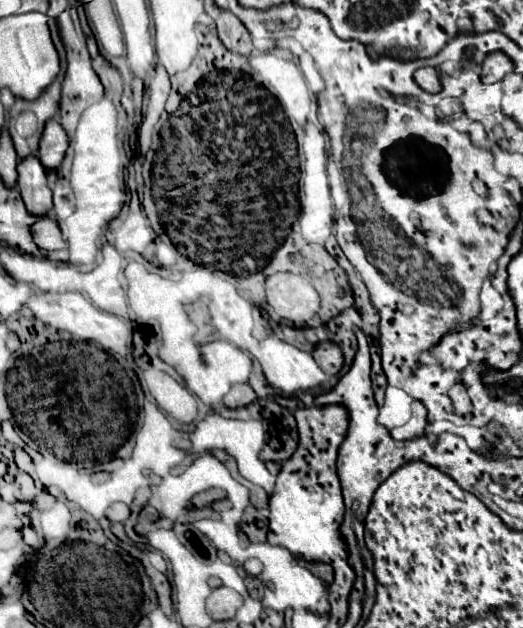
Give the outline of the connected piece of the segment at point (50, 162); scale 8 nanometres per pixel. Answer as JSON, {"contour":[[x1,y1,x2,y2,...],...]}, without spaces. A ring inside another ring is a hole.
{"contour":[[49,120,39,144,39,160,47,172,57,170,61,166,67,146,69,146,69,138,63,126,57,120]]}

